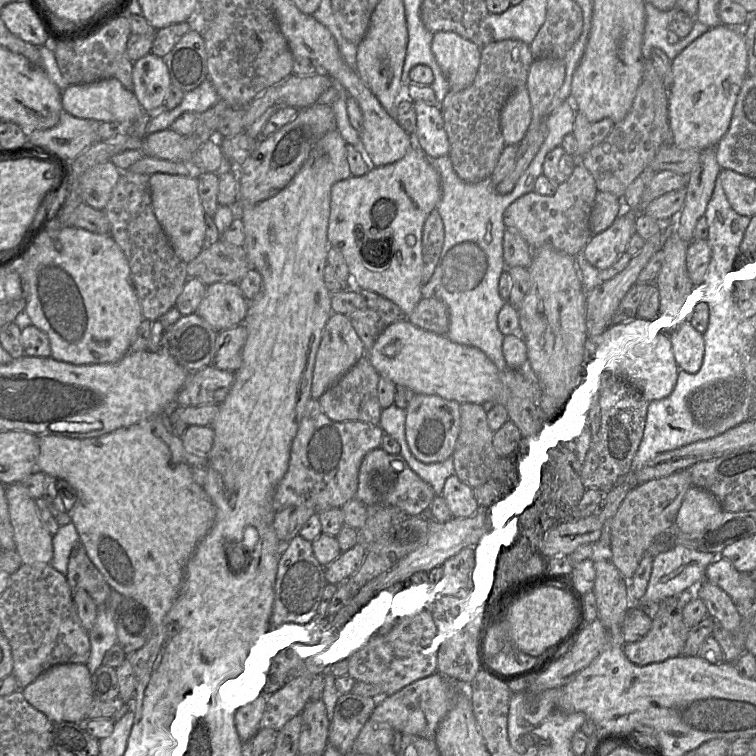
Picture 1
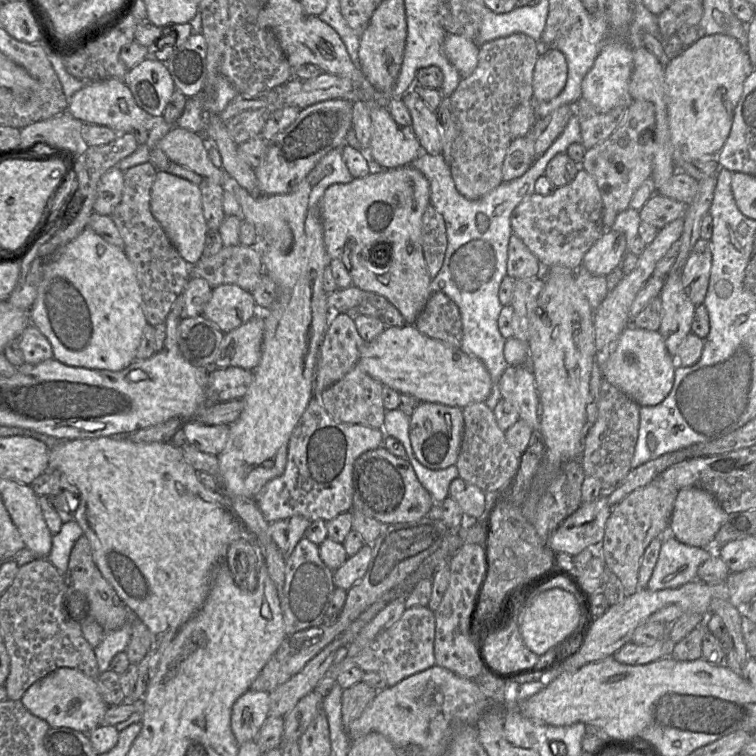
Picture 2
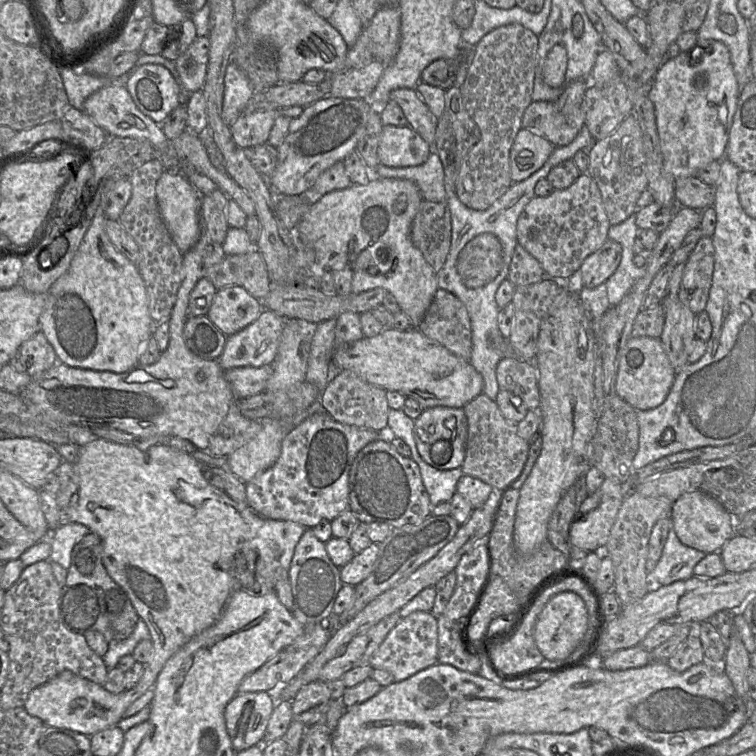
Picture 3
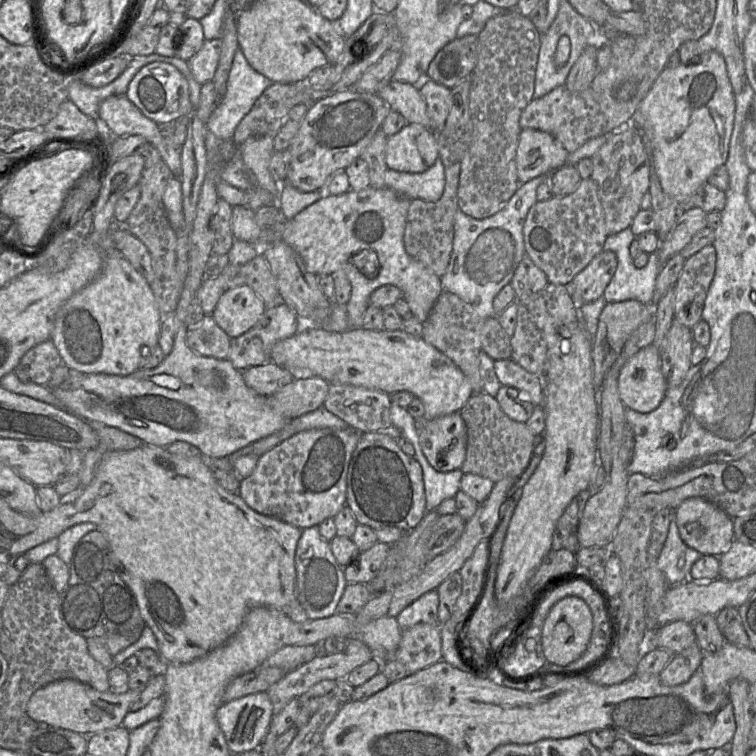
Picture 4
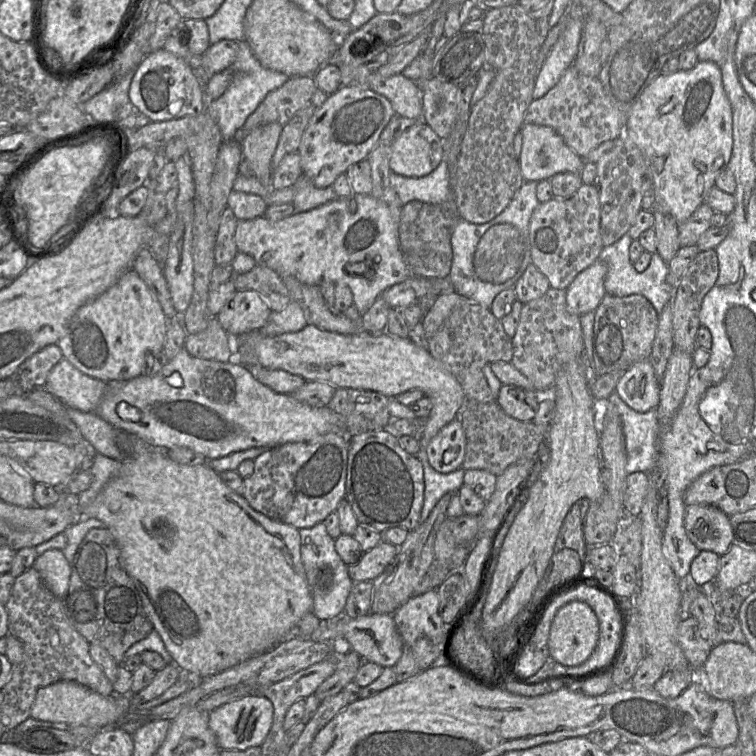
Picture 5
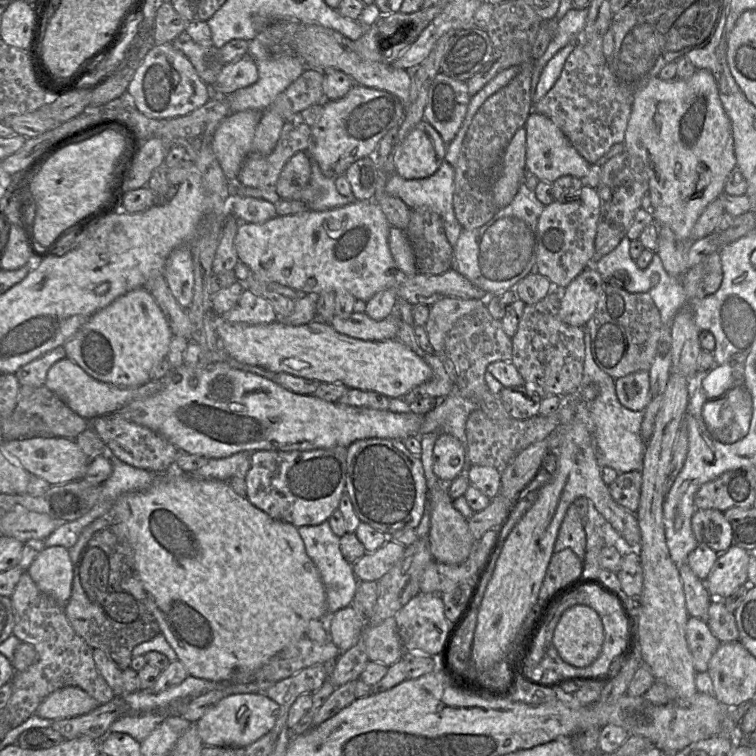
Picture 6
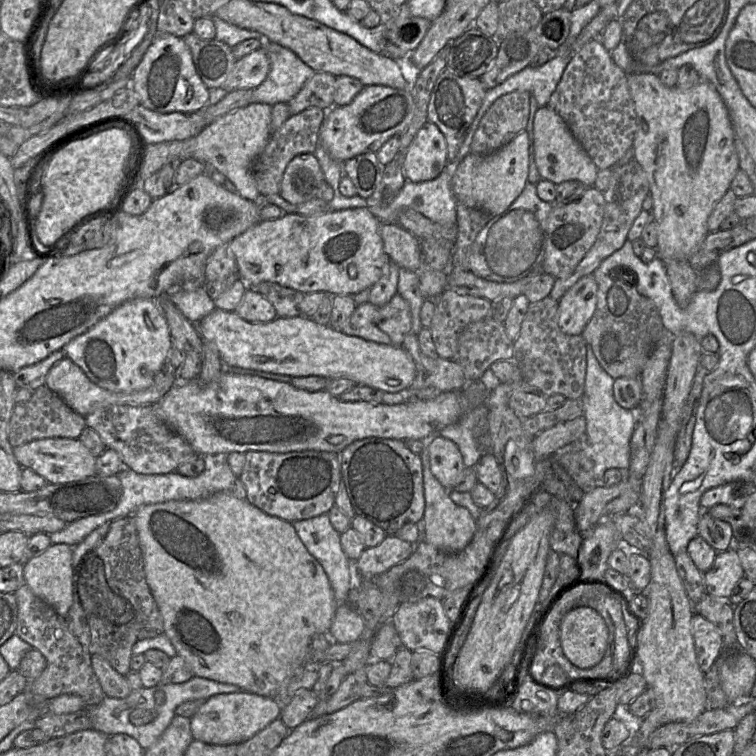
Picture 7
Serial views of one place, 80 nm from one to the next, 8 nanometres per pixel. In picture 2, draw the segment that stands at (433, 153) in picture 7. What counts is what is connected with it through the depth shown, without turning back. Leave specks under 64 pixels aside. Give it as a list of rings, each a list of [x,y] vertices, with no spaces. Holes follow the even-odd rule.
[[[374,101],[364,103],[369,108],[372,122],[371,159],[385,168],[392,169],[409,165],[421,155],[421,144],[411,127],[399,125],[386,107],[380,106]]]

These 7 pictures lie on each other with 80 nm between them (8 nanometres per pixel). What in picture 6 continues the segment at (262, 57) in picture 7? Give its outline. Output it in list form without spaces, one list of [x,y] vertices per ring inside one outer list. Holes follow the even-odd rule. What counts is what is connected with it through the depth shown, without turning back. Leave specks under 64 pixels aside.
[[[246,54],[239,60],[226,64],[212,86],[220,96],[227,96],[254,84],[258,78],[256,63]]]

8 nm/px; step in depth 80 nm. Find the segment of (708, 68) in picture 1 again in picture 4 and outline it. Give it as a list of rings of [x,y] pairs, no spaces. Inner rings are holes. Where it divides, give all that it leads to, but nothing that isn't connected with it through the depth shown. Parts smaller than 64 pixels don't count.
[[[708,51],[699,54],[695,56],[688,65],[680,63],[675,68],[665,67],[657,77],[657,79],[654,81],[649,92],[640,102],[636,111],[634,112],[630,124],[632,124],[632,126],[636,130],[642,130],[649,138],[653,151],[656,174],[659,178],[662,189],[669,197],[671,197],[677,203],[679,211],[696,208],[691,207],[691,198],[693,197],[693,195],[696,193],[701,185],[703,185],[704,183],[708,183],[710,175],[716,168],[725,165],[725,162],[728,158],[729,143],[733,130],[734,113],[735,102],[732,86],[727,75],[726,64],[723,56],[716,51]]]

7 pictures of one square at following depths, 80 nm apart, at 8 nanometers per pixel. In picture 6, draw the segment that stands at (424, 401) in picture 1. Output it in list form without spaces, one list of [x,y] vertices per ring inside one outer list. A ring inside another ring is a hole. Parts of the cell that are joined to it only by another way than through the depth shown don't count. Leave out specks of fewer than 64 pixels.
[[[439,433],[432,453],[433,472],[442,482],[452,482],[465,472],[465,447],[459,439]]]

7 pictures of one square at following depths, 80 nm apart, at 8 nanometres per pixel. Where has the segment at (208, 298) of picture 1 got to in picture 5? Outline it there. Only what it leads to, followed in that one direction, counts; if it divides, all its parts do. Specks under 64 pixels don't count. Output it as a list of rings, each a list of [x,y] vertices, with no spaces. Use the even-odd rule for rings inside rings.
[[[237,290],[216,318],[223,329],[236,338],[259,330],[267,322],[272,310],[267,301],[253,290]]]

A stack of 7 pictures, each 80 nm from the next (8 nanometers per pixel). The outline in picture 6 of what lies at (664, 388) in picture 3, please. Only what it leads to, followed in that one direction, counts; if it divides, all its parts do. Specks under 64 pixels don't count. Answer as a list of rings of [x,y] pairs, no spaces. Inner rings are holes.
[[[640,370],[615,379],[619,402],[633,411],[643,411],[650,402],[649,371]]]

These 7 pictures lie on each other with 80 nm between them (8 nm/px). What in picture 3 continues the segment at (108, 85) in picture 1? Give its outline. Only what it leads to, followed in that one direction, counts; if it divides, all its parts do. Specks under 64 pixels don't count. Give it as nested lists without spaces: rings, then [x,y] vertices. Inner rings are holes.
[[[108,86],[90,95],[84,102],[83,112],[100,126],[110,137],[148,140],[153,148],[165,153],[170,148],[170,140],[163,133],[163,122],[156,123],[143,114],[135,105],[126,86]]]

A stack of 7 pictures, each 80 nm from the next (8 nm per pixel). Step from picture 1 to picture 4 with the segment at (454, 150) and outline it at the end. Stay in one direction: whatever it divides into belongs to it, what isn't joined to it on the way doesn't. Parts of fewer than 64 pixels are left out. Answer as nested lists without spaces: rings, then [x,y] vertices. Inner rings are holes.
[[[510,9],[490,18],[477,36],[478,59],[469,77],[473,139],[461,162],[457,197],[458,208],[463,213],[475,219],[485,219],[503,209],[520,184],[516,167],[516,151],[522,130],[519,120],[523,110],[533,100],[541,34],[527,16],[517,9]]]

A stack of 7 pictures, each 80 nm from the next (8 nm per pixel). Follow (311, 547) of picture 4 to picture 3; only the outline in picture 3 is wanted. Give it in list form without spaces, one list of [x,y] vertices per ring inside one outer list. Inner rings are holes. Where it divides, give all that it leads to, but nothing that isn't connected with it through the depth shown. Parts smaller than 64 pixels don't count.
[[[307,528],[296,545],[289,568],[289,579],[293,594],[292,615],[304,626],[315,625],[323,619],[329,619],[332,608],[343,582],[340,568],[329,558],[325,543],[320,541],[312,528]]]

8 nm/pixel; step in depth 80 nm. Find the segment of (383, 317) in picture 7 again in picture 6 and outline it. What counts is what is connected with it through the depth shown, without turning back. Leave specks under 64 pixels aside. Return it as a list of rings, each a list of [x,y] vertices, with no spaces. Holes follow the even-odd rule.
[[[395,306],[394,310],[380,321],[371,319],[365,312],[352,312],[349,315],[334,315],[328,323],[341,334],[365,341],[382,341],[396,338],[401,322],[402,318]]]

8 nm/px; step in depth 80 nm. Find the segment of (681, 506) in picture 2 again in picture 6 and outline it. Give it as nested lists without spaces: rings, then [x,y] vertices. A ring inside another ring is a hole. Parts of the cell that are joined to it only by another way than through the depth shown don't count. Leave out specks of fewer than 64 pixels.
[[[696,509],[691,528],[697,542],[706,544],[715,552],[726,552],[732,545],[731,524],[719,510]]]

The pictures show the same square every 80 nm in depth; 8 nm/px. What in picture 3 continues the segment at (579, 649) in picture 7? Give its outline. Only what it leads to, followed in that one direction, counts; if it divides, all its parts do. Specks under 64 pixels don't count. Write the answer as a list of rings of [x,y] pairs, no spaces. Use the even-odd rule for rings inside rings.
[[[561,592],[554,596],[538,616],[534,640],[543,657],[550,661],[567,659],[580,645],[588,629],[588,611],[580,596],[574,592]]]

